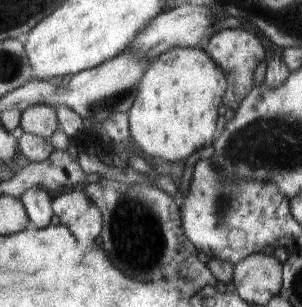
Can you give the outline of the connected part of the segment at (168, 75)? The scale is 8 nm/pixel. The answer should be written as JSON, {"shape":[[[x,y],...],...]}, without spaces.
{"shape":[[[174,47],[169,51],[162,53],[157,59],[154,59],[148,64],[145,73],[140,79],[134,102],[128,111],[128,126],[131,138],[133,138],[135,144],[139,146],[142,153],[149,155],[150,158],[157,158],[160,163],[161,158],[163,158],[163,160],[171,160],[171,162],[183,160],[183,158],[187,158],[187,160],[191,161],[193,154],[203,147],[209,147],[215,140],[215,132],[217,132],[216,123],[219,116],[217,109],[218,106],[222,104],[222,97],[226,90],[226,84],[225,72],[223,72],[218,64],[210,58],[206,50],[201,50],[199,47]]]}

